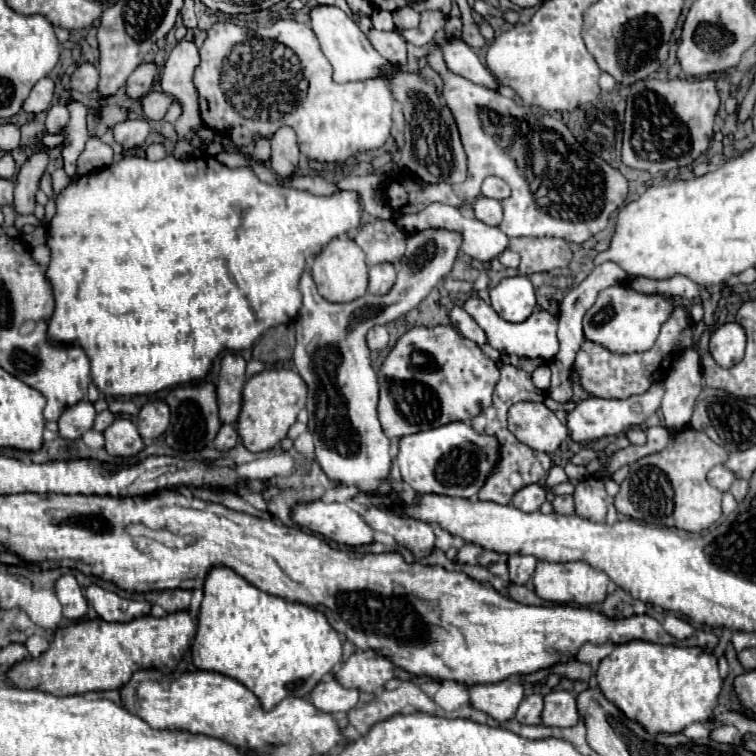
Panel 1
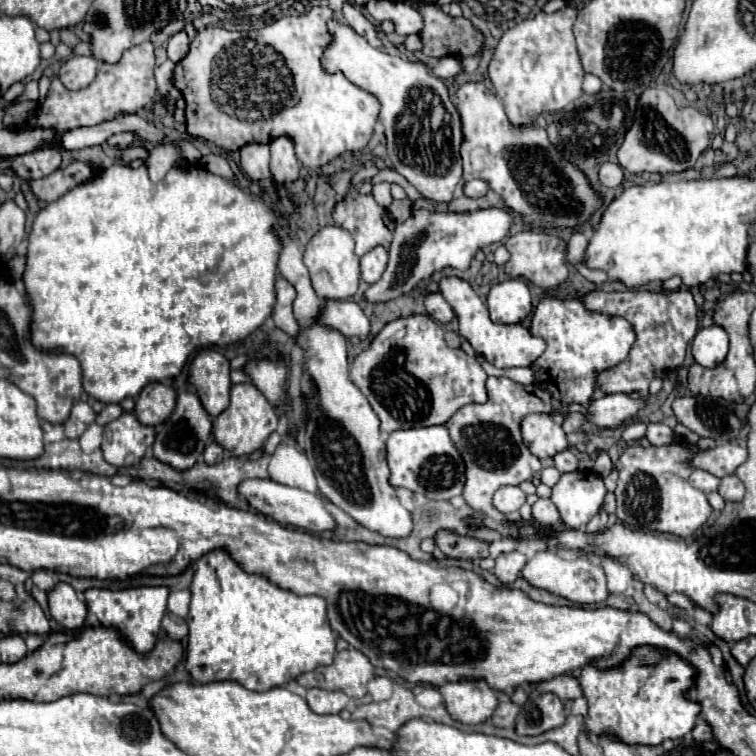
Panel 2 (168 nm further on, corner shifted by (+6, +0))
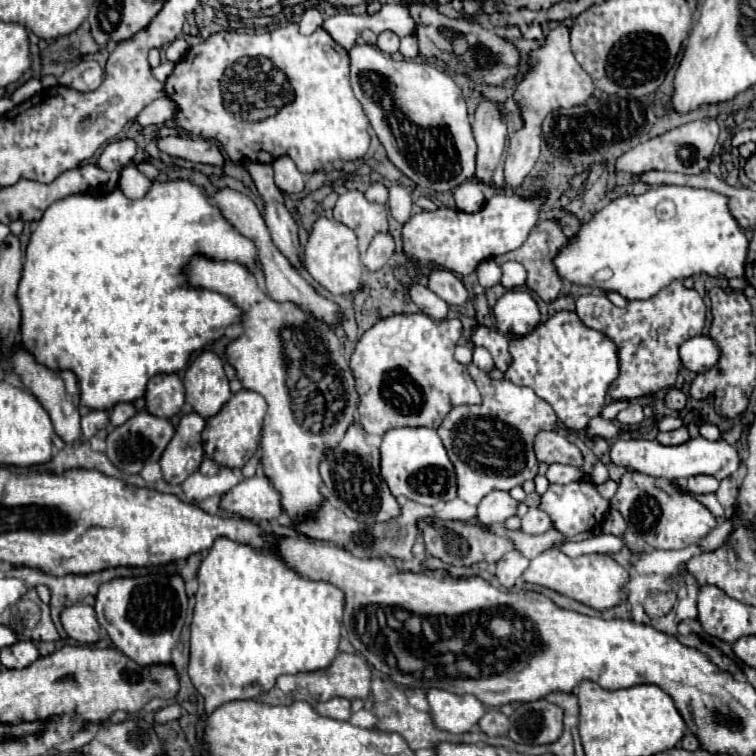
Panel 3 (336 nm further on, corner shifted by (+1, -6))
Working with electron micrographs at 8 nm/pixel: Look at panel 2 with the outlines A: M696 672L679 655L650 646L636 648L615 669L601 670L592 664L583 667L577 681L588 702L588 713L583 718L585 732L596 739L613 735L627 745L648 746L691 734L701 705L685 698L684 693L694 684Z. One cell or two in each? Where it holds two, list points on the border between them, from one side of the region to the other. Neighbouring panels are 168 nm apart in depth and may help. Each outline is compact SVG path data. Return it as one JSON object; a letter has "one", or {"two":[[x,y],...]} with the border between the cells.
{"A":"one"}

